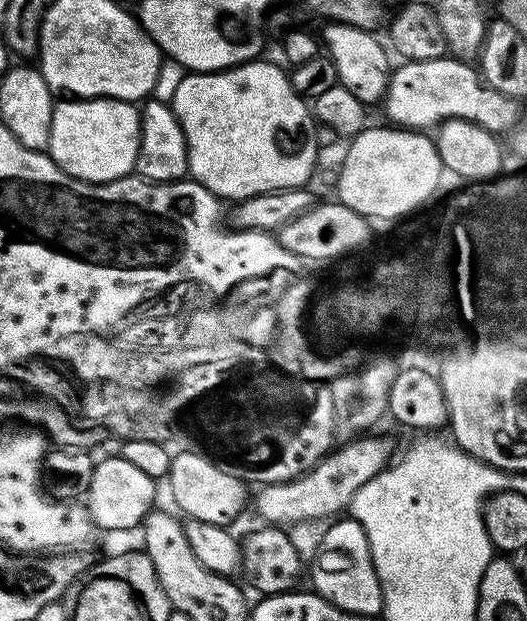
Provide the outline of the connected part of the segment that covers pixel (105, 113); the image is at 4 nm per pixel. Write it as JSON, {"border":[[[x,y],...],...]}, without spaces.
{"border":[[[117,99],[56,101],[49,156],[66,174],[80,178],[82,182],[111,182],[114,178],[126,178],[134,171],[139,155],[140,117],[140,111],[132,103]]]}

